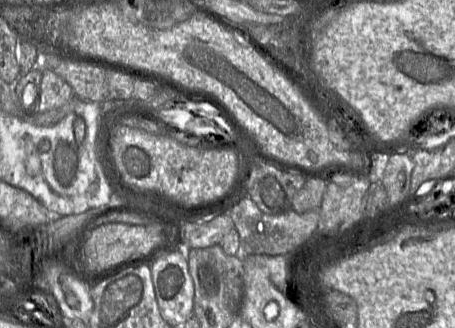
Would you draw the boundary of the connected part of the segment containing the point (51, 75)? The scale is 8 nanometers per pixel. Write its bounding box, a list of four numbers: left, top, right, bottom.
[38,70,74,113]

